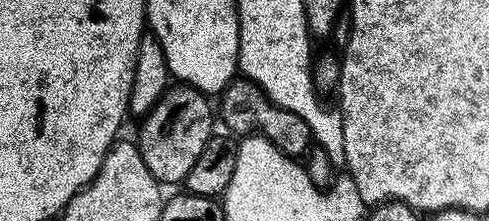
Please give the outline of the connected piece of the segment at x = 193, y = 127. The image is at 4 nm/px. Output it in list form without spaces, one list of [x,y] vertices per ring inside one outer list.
[[[171,84],[161,100],[157,100],[155,107],[142,115],[137,145],[145,160],[145,168],[149,168],[149,172],[153,172],[161,184],[182,183],[189,168],[193,168],[197,156],[201,156],[201,148],[205,148],[207,141],[213,137],[213,106],[207,102],[210,102],[208,95],[202,94],[200,90],[194,90],[186,84]]]

